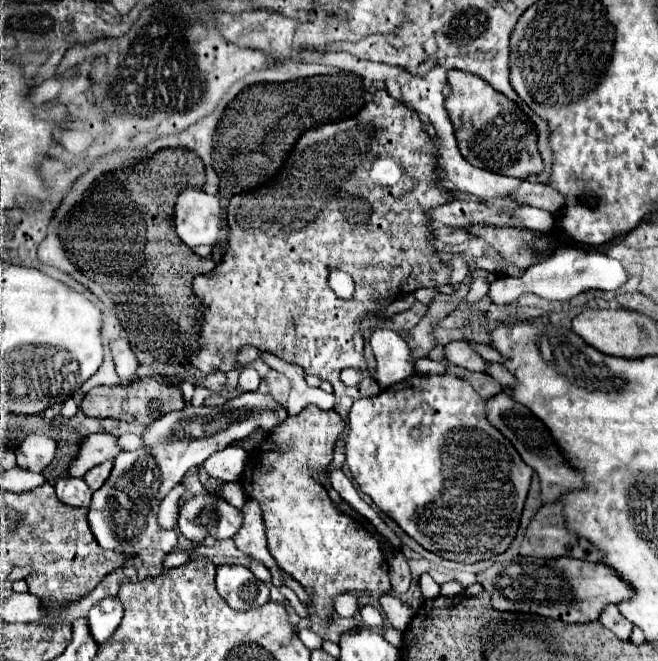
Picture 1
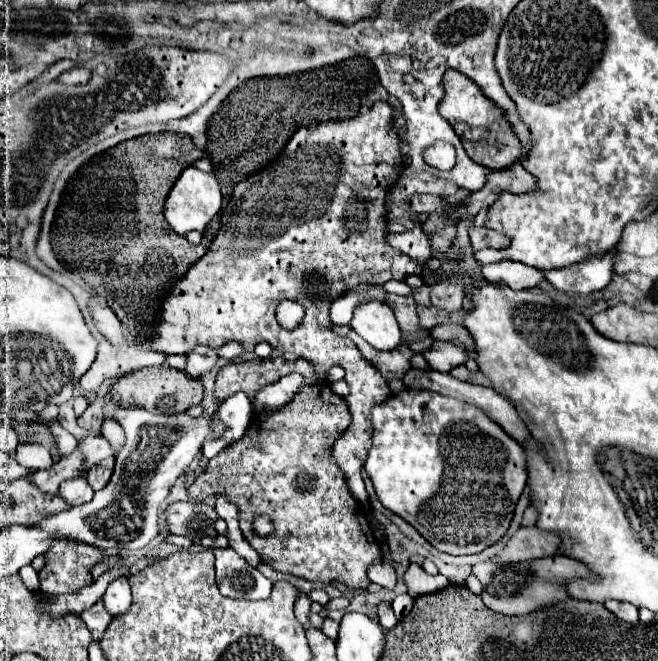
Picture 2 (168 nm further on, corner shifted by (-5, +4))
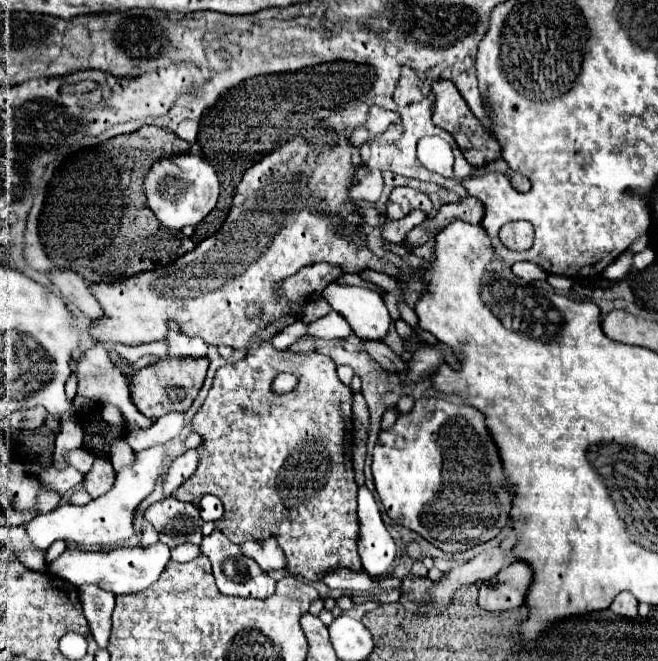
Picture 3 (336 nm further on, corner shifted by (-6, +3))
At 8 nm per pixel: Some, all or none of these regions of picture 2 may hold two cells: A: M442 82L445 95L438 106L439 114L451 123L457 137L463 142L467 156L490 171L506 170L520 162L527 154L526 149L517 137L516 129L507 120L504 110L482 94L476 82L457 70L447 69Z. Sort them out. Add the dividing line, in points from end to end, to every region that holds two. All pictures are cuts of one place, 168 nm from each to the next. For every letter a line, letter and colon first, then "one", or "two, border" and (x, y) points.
A: one

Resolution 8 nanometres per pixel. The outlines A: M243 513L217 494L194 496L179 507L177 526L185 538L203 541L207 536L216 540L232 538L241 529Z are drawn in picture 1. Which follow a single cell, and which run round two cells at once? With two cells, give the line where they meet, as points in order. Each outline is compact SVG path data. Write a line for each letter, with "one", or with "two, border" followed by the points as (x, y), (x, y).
A: one

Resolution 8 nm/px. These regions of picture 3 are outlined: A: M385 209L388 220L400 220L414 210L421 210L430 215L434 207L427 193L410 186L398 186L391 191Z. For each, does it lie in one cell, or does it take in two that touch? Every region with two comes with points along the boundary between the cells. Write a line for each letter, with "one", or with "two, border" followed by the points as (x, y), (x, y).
A: one

